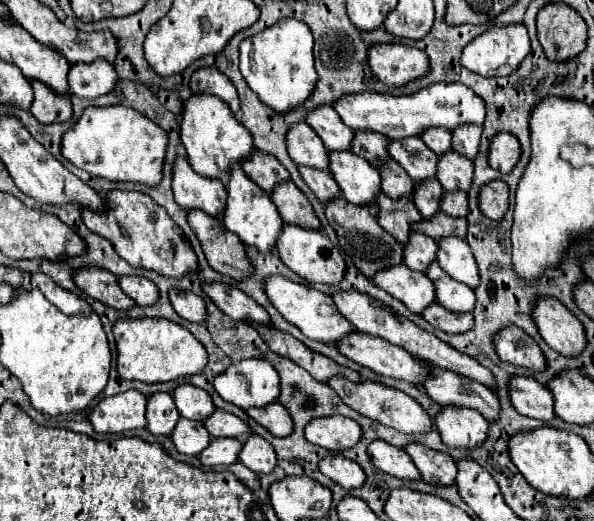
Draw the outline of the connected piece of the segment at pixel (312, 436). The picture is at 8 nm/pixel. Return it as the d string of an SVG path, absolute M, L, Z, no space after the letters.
M323 416L305 426L305 438L315 446L341 452L359 442L361 426L345 416Z

